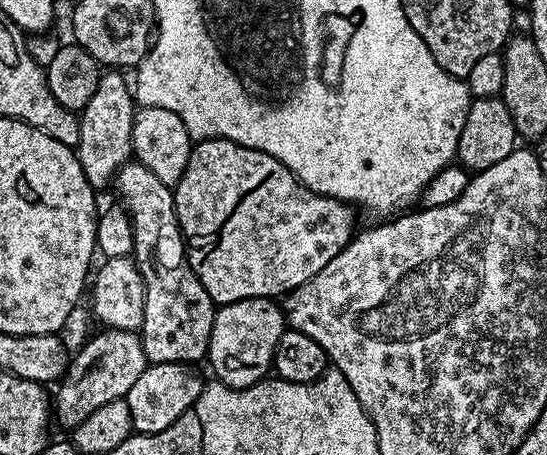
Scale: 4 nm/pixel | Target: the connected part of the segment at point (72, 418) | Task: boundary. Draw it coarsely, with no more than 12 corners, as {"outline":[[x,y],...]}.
{"outline":[[104,327],[53,396],[56,425],[74,430],[122,400],[147,369],[138,331]]}

